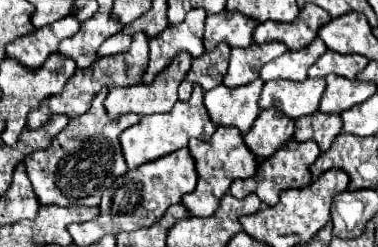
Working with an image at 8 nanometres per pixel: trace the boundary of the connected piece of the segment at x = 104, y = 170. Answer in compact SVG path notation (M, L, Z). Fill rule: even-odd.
M100 90L86 114L70 118L68 126L54 138L52 146L48 146L46 150L36 150L34 154L24 158L26 174L40 204L98 206L102 192L114 182L114 178L126 174L128 168L122 158L120 134L136 124L140 116L122 114L122 118L110 118L104 108L106 94L108 90Z

